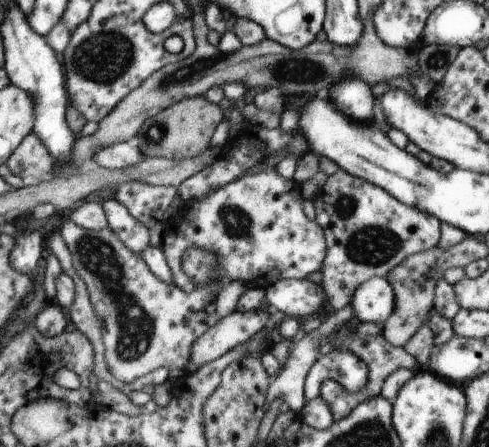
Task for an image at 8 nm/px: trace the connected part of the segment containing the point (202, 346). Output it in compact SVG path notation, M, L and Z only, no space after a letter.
M265 310L233 311L219 319L193 342L188 364L200 367L229 353L235 346L247 342L262 330L267 322Z

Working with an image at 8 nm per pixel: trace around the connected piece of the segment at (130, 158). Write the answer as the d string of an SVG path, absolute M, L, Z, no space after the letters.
M120 142L97 150L91 160L101 168L122 169L135 166L143 157L143 152L134 143Z

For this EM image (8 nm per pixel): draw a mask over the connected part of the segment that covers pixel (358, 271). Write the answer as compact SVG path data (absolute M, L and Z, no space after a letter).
M337 169L326 178L325 183L310 201L316 210L314 221L323 229L323 240L325 240L325 258L319 268L320 286L327 296L327 303L335 311L350 305L357 286L361 286L369 278L385 278L386 274L405 258L435 248L440 240L441 223L437 218L433 218L433 214L427 214L413 206L405 206L383 187L375 186L341 169Z

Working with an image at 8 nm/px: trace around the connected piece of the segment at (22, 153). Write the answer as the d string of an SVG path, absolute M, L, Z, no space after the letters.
M32 132L9 154L5 162L13 176L19 176L24 186L35 185L52 178L53 161L44 144Z

